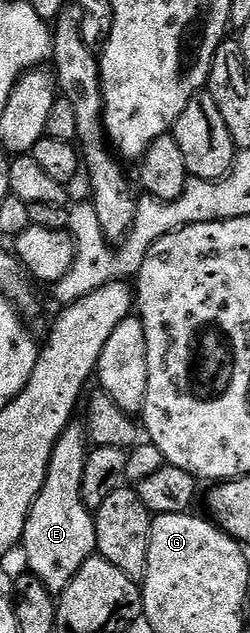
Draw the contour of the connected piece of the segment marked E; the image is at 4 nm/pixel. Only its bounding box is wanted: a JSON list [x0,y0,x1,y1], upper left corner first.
[21,423,97,595]

